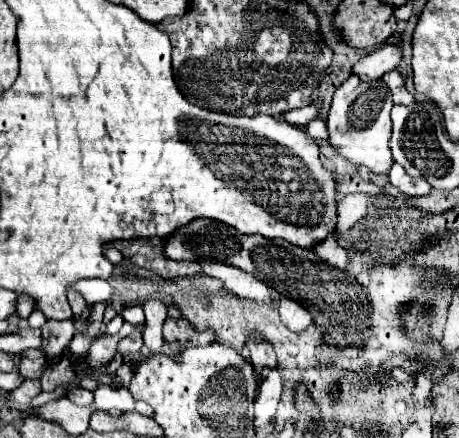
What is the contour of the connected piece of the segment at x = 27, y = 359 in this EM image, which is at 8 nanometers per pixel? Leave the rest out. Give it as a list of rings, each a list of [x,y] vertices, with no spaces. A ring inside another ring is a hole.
[[[28,349],[22,353],[19,373],[25,379],[39,379],[46,368],[46,356],[42,349]]]

